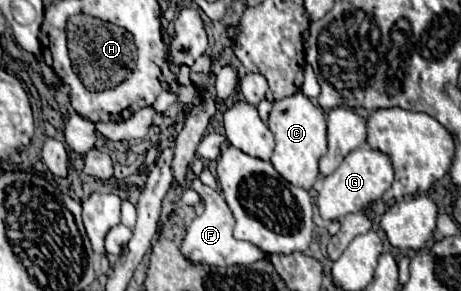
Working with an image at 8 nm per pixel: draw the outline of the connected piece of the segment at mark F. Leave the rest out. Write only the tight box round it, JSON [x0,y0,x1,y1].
[182,180,266,266]

